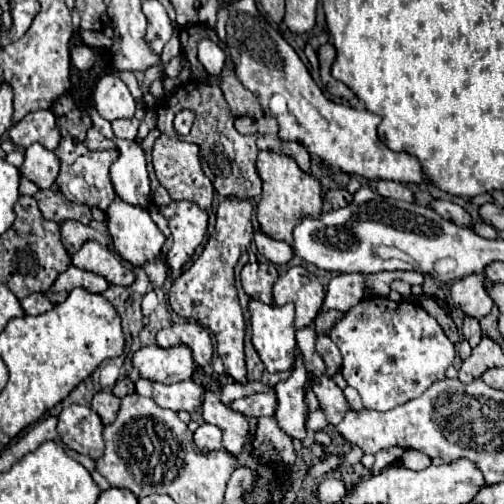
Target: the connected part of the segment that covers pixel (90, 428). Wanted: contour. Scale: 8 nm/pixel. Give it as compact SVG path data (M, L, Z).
M85 405L65 407L59 415L57 431L61 441L81 455L101 457L105 451L101 437L103 421L91 407Z

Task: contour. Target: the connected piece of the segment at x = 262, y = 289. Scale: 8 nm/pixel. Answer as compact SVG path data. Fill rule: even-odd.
M257 261L257 263L247 263L241 271L241 283L245 293L251 299L259 299L263 303L273 303L271 297L271 287L277 281L277 269L269 261Z

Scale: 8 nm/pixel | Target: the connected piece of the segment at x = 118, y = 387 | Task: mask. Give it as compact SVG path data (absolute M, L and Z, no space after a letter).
M129 377L117 381L115 387L113 387L113 393L115 393L117 397L125 397L125 395L129 395L129 393L133 393L133 391L135 391L135 383L133 383Z

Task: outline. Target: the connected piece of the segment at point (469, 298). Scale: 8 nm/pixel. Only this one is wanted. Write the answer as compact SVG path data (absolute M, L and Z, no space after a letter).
M471 273L463 279L457 279L451 287L451 299L463 309L465 315L481 319L489 315L493 299L489 295L489 281L485 273Z

